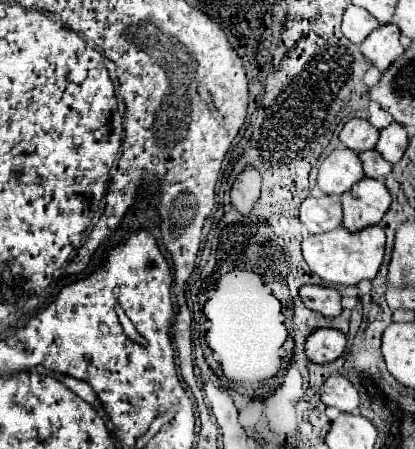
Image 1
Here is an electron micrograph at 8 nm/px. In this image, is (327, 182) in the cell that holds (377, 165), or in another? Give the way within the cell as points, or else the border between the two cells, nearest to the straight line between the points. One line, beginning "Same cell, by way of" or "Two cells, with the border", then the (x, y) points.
Two cells, with the border (358, 152), (358, 157), (360, 158), (360, 161), (362, 161), (363, 163), (363, 170), (365, 176)

